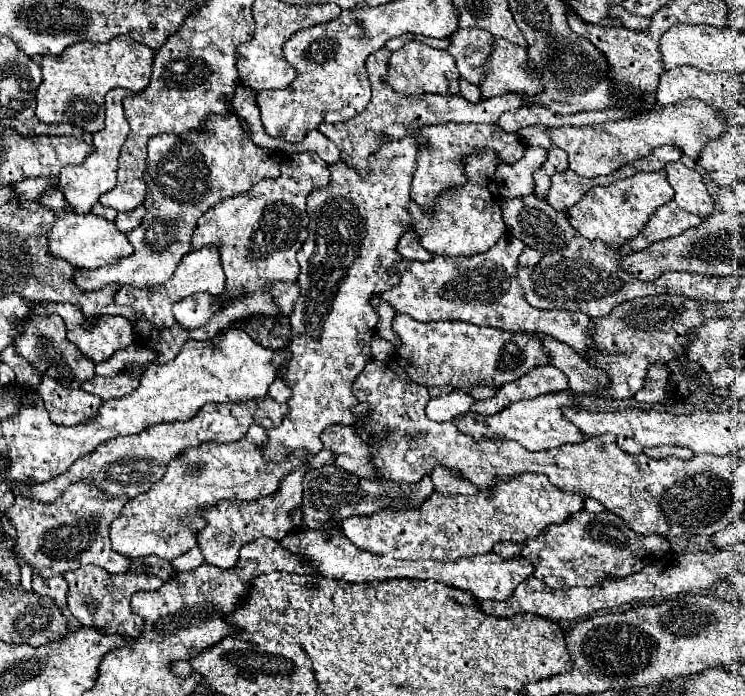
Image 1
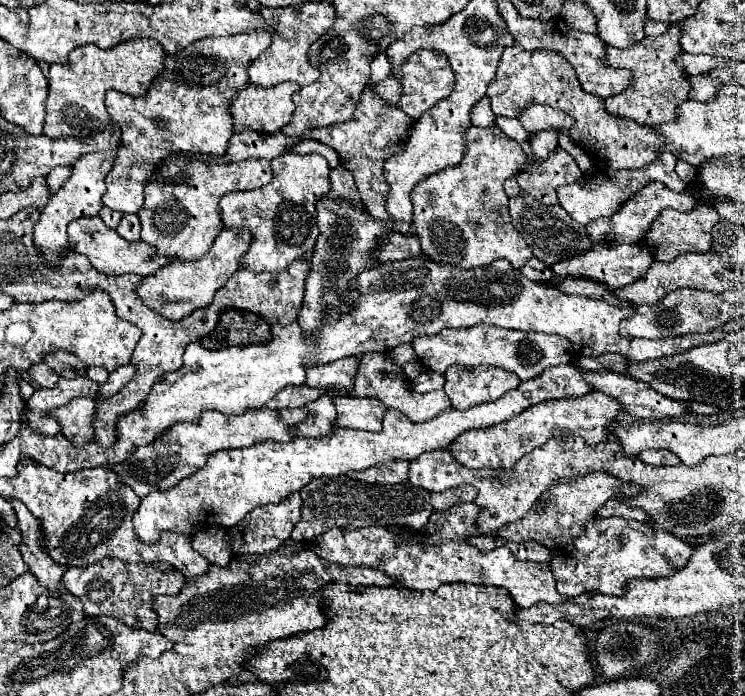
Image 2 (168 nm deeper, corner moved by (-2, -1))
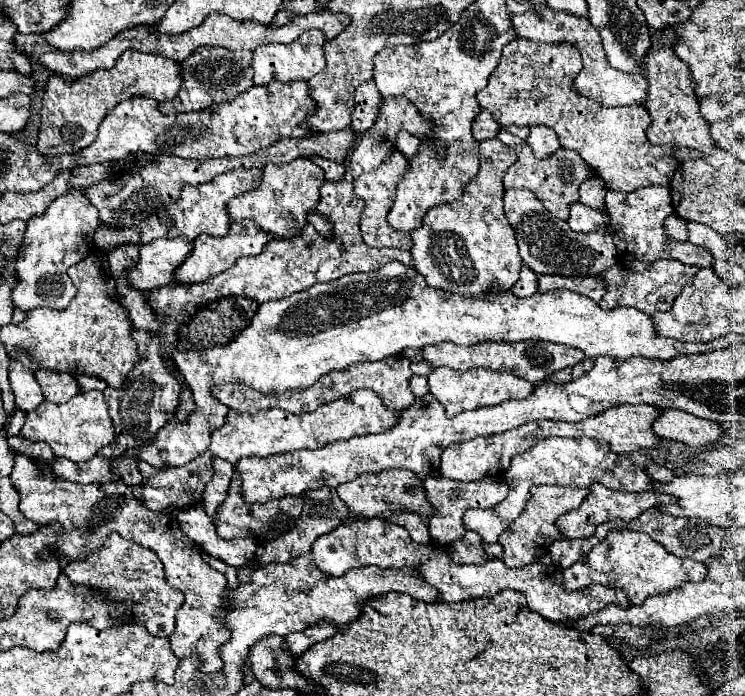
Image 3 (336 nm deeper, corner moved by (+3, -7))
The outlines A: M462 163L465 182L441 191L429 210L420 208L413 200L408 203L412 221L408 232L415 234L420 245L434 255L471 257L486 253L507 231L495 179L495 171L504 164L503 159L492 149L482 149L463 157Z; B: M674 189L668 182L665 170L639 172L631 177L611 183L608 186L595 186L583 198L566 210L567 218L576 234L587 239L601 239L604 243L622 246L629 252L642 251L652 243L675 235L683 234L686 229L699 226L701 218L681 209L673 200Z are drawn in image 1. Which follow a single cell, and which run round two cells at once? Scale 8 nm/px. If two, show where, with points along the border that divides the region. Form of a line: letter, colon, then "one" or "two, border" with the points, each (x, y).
A: one
B: two, border (672, 200), (661, 204), (650, 215), (640, 231), (626, 242), (625, 247)

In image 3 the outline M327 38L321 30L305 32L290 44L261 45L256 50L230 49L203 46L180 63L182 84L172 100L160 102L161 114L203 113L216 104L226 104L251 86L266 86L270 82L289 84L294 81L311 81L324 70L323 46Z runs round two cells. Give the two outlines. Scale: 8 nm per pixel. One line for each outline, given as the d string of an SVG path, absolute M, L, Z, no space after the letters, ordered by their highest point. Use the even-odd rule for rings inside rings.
M321 30L305 32L290 44L275 43L261 45L253 51L252 70L254 86L266 86L270 82L289 84L294 81L311 81L312 77L324 70L323 46L327 38Z
M203 46L192 52L180 63L182 84L172 100L160 102L161 114L203 113L216 104L226 104L240 94L249 90L253 84L253 51Z

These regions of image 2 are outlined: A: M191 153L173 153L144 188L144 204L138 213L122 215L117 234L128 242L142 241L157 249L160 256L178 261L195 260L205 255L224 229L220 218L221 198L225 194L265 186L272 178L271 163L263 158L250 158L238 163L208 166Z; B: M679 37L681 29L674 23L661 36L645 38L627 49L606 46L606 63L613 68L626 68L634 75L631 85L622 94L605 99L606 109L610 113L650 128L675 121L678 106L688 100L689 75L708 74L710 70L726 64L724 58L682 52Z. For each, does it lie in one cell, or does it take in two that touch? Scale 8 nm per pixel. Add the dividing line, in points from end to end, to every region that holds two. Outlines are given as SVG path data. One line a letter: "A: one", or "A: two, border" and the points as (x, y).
A: two, border (138, 213), (140, 227), (140, 240)
B: two, border (681, 50), (676, 57), (676, 63), (688, 75)

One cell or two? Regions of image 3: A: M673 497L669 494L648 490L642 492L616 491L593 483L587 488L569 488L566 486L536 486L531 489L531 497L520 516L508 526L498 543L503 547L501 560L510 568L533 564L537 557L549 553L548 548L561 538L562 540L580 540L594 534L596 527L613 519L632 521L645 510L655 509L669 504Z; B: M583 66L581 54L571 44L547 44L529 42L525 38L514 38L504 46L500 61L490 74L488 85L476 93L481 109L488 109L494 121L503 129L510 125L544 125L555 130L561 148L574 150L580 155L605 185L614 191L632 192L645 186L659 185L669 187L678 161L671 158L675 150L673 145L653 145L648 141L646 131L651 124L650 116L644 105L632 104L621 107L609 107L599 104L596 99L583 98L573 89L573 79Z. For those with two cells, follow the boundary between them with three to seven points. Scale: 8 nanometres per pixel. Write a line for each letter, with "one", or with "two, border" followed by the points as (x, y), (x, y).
A: two, border (589, 489), (575, 508), (566, 511), (555, 521), (560, 537)
B: one

